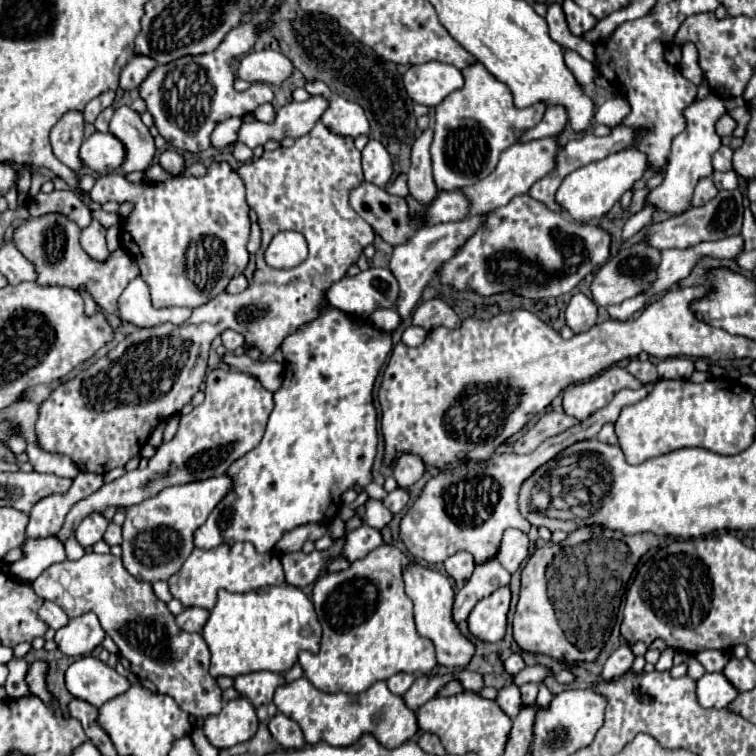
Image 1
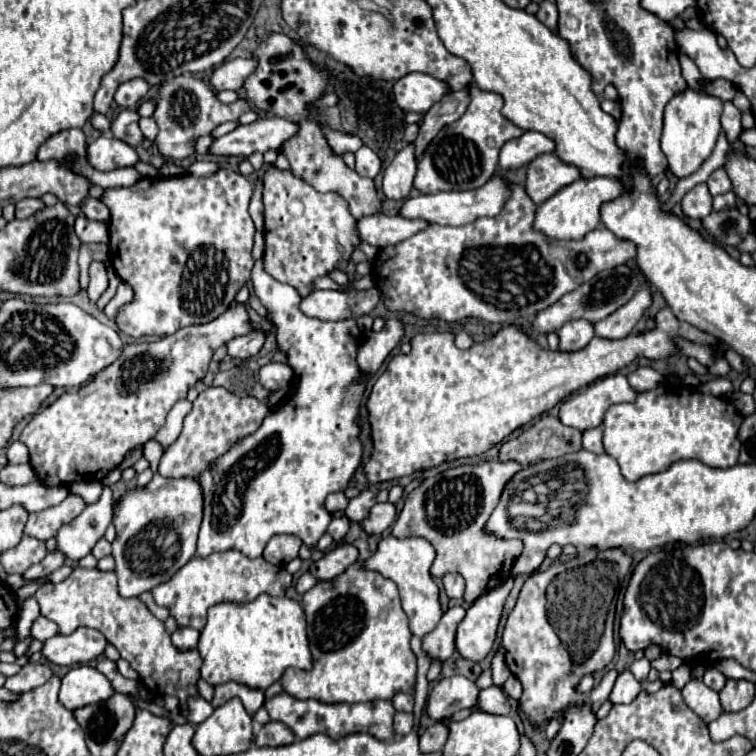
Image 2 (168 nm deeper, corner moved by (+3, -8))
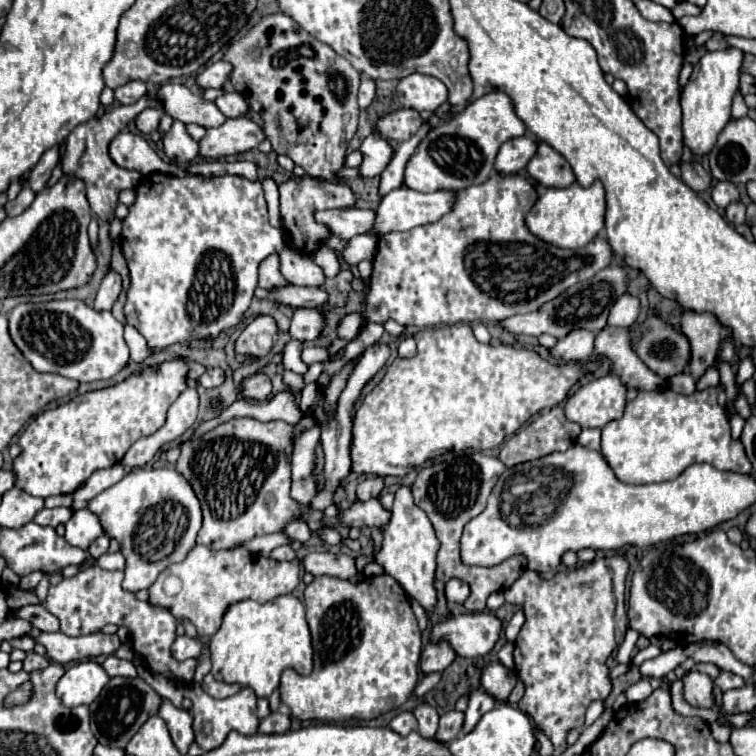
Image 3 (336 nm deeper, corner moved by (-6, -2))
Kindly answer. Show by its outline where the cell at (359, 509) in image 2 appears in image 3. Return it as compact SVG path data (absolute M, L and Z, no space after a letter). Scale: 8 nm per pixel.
M372 476L372 478L366 478L364 482L358 484L358 500L370 500L370 498L378 498L378 494L382 492L384 488L384 478L382 476Z

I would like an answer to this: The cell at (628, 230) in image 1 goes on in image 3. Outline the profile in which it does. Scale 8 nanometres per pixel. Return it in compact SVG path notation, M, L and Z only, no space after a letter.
M738 90L738 92L734 94L734 102L732 102L732 116L734 116L734 118L742 118L742 116L746 116L746 112L748 112L748 106L744 104L744 96L742 96L742 92Z

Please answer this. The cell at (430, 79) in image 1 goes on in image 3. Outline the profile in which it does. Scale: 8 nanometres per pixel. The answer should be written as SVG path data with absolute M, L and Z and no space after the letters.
M410 74L398 82L396 96L404 108L434 112L448 100L448 88L434 76Z

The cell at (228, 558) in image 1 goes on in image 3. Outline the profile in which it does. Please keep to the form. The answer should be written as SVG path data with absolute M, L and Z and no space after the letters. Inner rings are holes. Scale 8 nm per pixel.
M196 544L182 562L170 564L158 580L148 588L148 602L152 606L162 606L174 614L178 622L192 622L198 630L200 638L210 638L218 632L222 624L222 616L226 610L242 600L270 602L280 594L290 594L300 582L300 562L278 562L260 554L252 554L246 548L220 550L214 552L206 546ZM170 578L178 580L178 590L168 592L166 582Z

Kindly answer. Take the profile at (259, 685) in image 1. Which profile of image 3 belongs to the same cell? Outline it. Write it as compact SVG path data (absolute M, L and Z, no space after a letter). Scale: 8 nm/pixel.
M206 674L204 680L200 682L200 686L202 686L202 690L204 690L208 696L212 696L212 698L228 698L228 696L232 696L232 690L240 690L238 686L224 684L224 682L216 682L216 680L212 678L212 674Z

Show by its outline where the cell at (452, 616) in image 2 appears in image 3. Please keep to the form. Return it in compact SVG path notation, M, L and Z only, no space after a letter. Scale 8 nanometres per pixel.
M438 642L438 646L426 646L420 656L420 670L422 674L432 674L432 672L444 672L450 662L456 658L454 650L446 646L446 642Z

